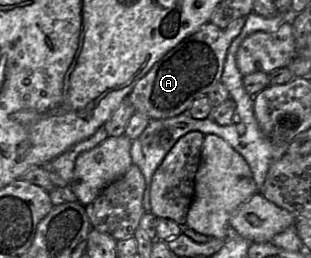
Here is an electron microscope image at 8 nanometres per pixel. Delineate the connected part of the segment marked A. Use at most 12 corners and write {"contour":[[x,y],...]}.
{"contour":[[246,17],[208,22],[127,96],[150,120],[187,112],[221,80]]}

